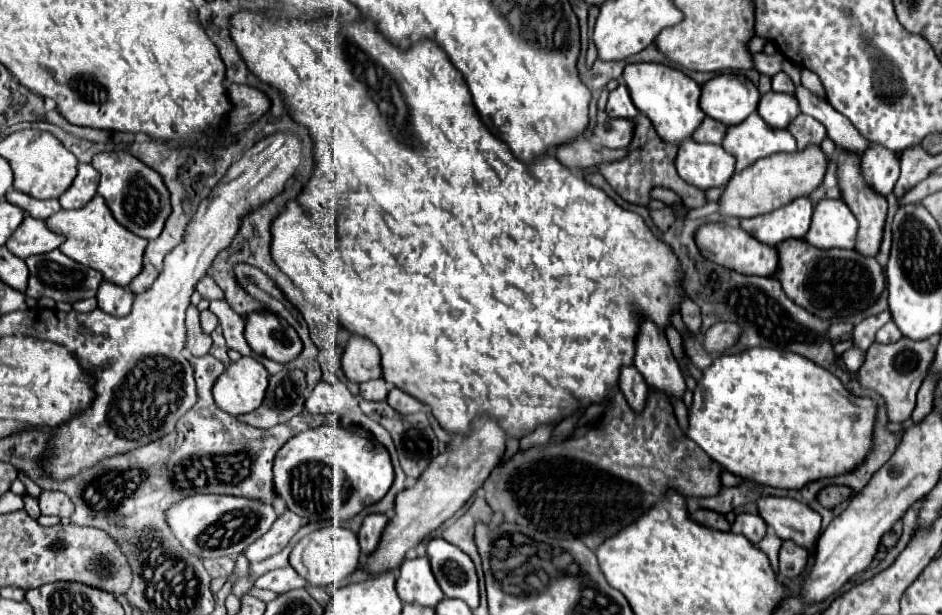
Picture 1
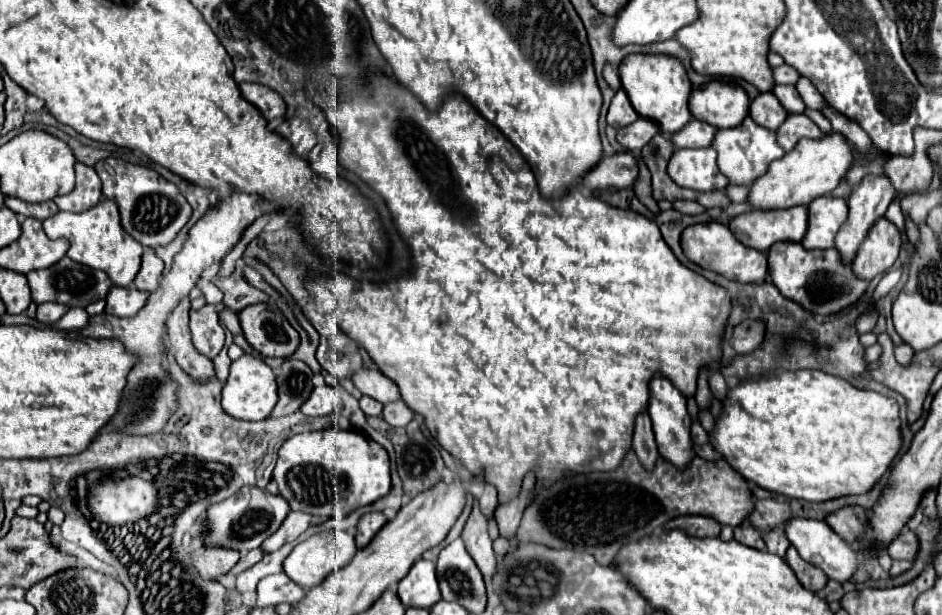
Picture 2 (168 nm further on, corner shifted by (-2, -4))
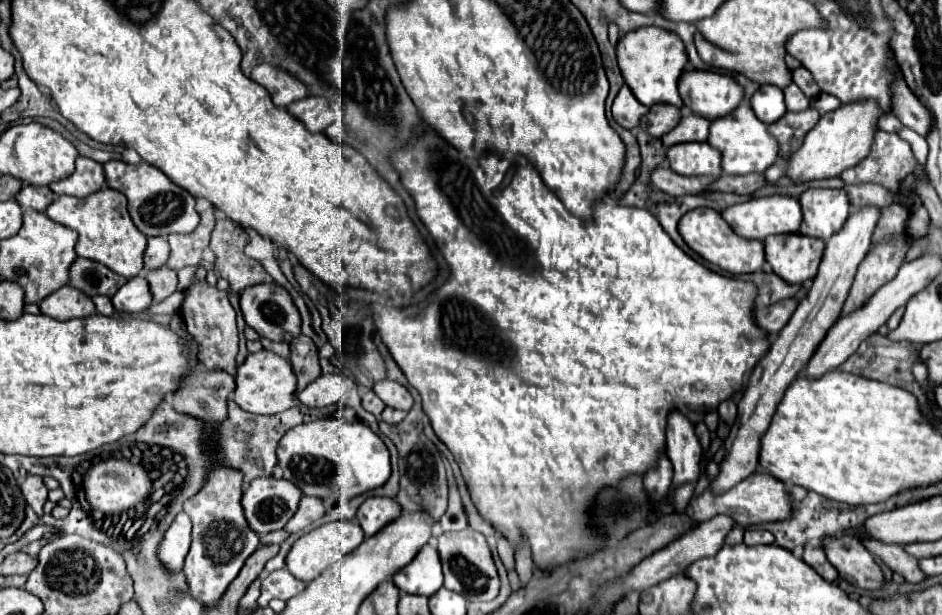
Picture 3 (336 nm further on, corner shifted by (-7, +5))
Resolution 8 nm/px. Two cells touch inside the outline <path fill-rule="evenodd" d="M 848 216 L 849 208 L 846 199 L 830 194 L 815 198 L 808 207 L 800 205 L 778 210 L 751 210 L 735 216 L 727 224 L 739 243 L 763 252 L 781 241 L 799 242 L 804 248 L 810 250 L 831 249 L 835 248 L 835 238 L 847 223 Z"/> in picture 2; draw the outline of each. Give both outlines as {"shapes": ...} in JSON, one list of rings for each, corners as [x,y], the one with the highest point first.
{"shapes":[[[[824,195],[810,202],[807,210],[808,228],[800,244],[810,250],[835,248],[835,238],[849,216],[846,199]]],[[[792,206],[792,208],[778,210],[751,210],[750,212],[739,214],[728,221],[731,232],[739,243],[743,243],[748,248],[768,251],[768,248],[781,241],[801,242],[808,228],[809,214],[805,206]]]]}

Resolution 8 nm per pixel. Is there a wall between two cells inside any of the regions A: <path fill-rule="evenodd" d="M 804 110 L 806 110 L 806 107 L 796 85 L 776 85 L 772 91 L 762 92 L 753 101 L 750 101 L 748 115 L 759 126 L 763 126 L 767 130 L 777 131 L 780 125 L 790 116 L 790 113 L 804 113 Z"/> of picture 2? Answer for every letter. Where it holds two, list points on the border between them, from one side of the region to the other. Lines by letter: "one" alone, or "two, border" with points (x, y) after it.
A: two, border (772, 90), (772, 93), (789, 113)

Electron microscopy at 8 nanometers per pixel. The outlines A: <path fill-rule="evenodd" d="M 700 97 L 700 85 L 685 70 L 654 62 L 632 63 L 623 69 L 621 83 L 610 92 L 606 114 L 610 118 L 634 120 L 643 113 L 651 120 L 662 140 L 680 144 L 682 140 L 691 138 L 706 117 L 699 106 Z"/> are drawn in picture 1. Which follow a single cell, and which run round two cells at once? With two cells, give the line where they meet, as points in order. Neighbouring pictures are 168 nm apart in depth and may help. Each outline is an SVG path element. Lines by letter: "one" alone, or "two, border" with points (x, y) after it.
A: two, border (621, 82), (628, 90), (632, 103), (640, 112)

